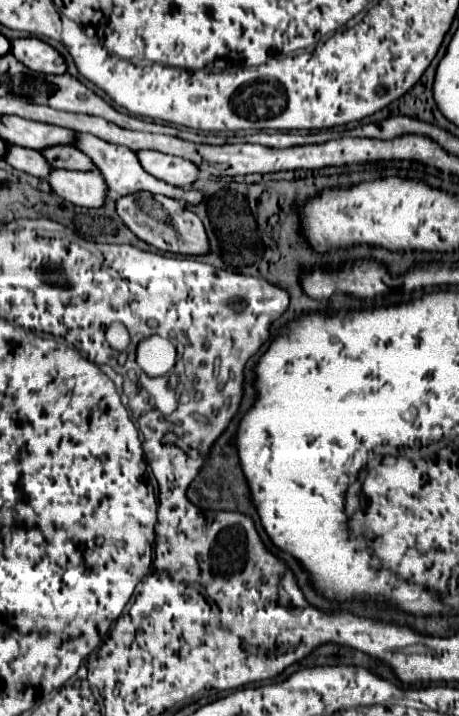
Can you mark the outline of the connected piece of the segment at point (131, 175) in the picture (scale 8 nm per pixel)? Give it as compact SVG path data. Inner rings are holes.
M78 133L78 149L82 149L94 163L96 167L100 169L102 177L106 179L108 187L112 191L116 191L118 195L128 195L128 193L140 193L140 191L148 191L148 193L154 193L154 195L166 195L166 197L172 197L172 199L178 199L178 201L184 201L188 205L198 205L198 201L204 197L202 191L198 189L180 189L180 187L172 187L156 177L152 177L150 173L146 173L136 157L134 151L130 151L128 147L122 147L122 145L112 145L108 141L102 141L90 133Z

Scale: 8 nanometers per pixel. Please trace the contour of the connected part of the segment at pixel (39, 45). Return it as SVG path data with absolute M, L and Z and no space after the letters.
M28 37L28 39L16 39L12 41L12 51L10 51L20 63L30 67L32 71L38 73L66 73L66 61L64 57L48 43Z

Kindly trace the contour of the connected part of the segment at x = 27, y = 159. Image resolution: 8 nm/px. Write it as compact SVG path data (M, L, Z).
M10 145L8 153L4 157L14 169L36 175L40 179L46 179L50 175L50 163L46 161L46 157L42 157L42 153L32 151L32 149L22 149L18 145Z

